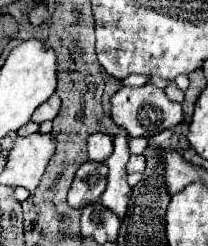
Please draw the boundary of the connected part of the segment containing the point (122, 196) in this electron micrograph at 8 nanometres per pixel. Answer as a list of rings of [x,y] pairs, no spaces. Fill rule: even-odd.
[[[121,130],[115,136],[113,144],[115,144],[115,150],[107,158],[109,182],[107,182],[107,190],[101,196],[101,204],[113,210],[113,214],[117,214],[119,220],[123,220],[131,198],[131,186],[127,184],[127,172],[125,172],[125,164],[129,162],[129,156],[131,156],[127,146],[127,132]]]

